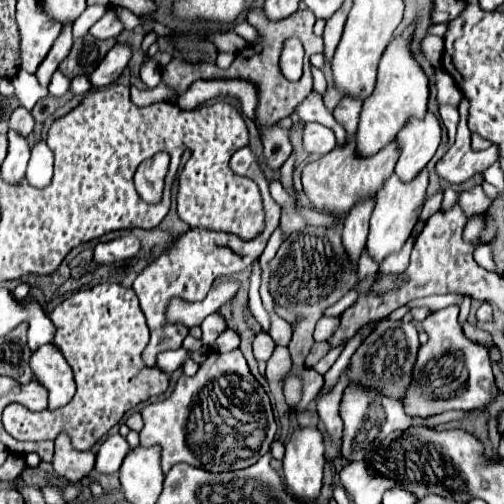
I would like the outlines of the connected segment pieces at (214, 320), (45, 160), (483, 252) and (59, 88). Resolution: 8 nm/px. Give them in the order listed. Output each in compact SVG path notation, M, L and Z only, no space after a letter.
M214 313L214 315L210 315L210 317L206 317L202 324L200 325L202 330L202 342L204 346L211 347L214 345L216 339L218 339L218 335L222 333L222 331L226 331L226 321L218 315L218 313Z
M36 141L32 147L32 157L28 163L28 173L26 179L34 187L46 187L52 181L52 151L46 145L46 141Z
M476 245L474 259L476 259L476 263L478 263L480 267L484 267L486 271L498 273L498 271L496 271L496 263L494 263L494 259L492 259L492 249L490 249L488 245Z
M56 71L56 73L52 75L52 79L50 79L50 85L48 85L50 95L62 97L68 89L70 89L70 79L68 79L68 77L62 77L60 71Z

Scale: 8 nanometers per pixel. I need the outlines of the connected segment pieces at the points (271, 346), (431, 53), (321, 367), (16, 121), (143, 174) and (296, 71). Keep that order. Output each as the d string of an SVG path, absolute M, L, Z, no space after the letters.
M258 333L253 341L253 354L258 361L268 361L275 349L275 342L268 333Z
M426 35L424 41L422 41L422 51L426 55L426 59L438 67L440 61L442 61L442 49L444 49L444 41L436 35Z
M341 346L332 348L316 365L314 365L314 369L319 374L324 375L338 359L341 352Z
M18 107L12 117L10 117L10 127L18 129L18 133L24 133L24 137L28 137L34 131L34 117L30 111L26 111L24 107Z
M156 153L152 159L140 163L134 175L134 185L138 195L146 203L158 203L162 197L162 187L164 187L164 175L168 169L168 155L166 153Z
M296 37L286 39L280 53L280 73L288 81L298 81L302 77L302 59L304 59L302 43Z

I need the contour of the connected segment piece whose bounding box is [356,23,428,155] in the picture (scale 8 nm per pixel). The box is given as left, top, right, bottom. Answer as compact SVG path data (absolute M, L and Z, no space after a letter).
M410 23L400 35L396 35L390 45L384 49L384 55L378 65L378 81L374 87L374 93L364 101L362 113L360 113L360 125L356 133L358 153L360 155L374 155L378 153L388 141L392 141L406 125L408 117L424 117L426 103L428 103L428 77L418 65L418 61L412 57L410 41L414 35L414 23Z

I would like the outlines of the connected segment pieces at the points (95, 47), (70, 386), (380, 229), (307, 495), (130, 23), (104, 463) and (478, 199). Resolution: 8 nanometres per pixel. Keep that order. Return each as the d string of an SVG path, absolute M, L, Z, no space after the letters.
M90 33L82 39L74 41L74 47L70 51L70 55L66 57L66 61L62 61L60 71L64 75L68 75L70 79L74 79L76 75L90 75L98 63L104 59L104 55L110 51L110 47L116 43L116 39L106 39L106 41L98 41L94 39Z
M52 344L40 347L32 355L32 371L34 377L48 389L50 409L58 409L66 405L76 392L72 370L58 348Z
M422 169L410 183L402 183L396 175L392 175L378 189L376 207L374 207L374 213L372 213L372 219L370 219L370 235L368 235L368 243L366 243L370 255L378 263L386 255L400 251L404 241L410 237L410 233L412 233L412 229L414 229L414 225L420 217L422 205L426 201L426 187L428 187L428 171Z
M300 427L286 443L284 481L296 499L316 499L322 487L324 437L316 427Z
M116 9L116 13L118 13L118 17L122 17L126 29L136 29L136 27L142 23L142 21L140 21L134 13L130 13L128 9Z
M110 435L96 457L96 471L100 473L116 473L124 461L124 457L128 455L130 445L126 443L126 439L122 435Z
M476 185L460 195L460 207L468 217L478 215L478 213L486 213L490 205L492 205L492 199L486 197L482 185Z

